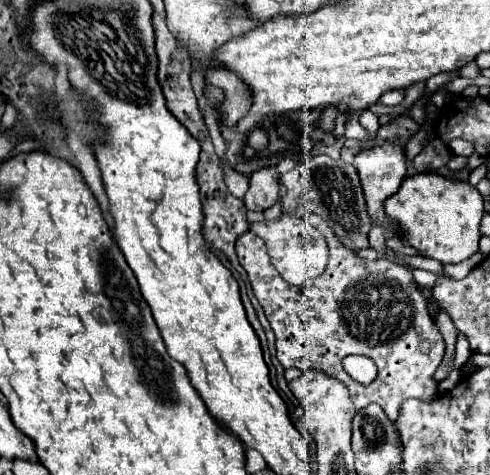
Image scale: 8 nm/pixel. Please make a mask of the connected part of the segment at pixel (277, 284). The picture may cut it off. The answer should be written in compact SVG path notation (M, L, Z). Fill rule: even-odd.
M320 225L316 229L320 229L328 241L330 261L322 275L308 279L302 287L296 287L282 279L282 275L272 265L268 247L262 241L262 237L258 237L252 231L246 231L236 241L236 253L238 253L240 265L246 269L252 291L256 299L260 301L260 305L264 307L270 327L274 329L276 357L284 369L290 369L290 367L298 367L304 371L312 367L324 369L328 375L332 375L334 379L340 379L350 389L350 399L356 409L364 409L370 403L378 403L386 411L388 419L396 421L400 415L402 403L406 399L416 397L422 401L432 401L434 395L438 393L438 381L434 379L434 373L444 355L444 339L428 313L426 297L422 289L416 285L412 269L396 265L388 259L376 259L376 261L362 259L356 251L342 245L336 233L328 225L324 227ZM350 353L366 355L374 359L374 363L378 365L378 377L370 385L348 381L348 373L342 367L342 359Z

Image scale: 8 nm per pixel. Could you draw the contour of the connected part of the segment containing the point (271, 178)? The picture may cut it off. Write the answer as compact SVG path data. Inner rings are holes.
M264 167L250 175L250 189L244 197L248 209L266 211L280 195L280 177L276 175L276 167Z

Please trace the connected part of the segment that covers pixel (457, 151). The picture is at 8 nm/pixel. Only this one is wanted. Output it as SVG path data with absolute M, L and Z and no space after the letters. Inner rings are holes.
M458 139L458 141L452 141L452 143L450 143L450 149L452 149L452 153L454 153L454 155L464 155L464 157L470 157L470 155L474 153L474 147L472 147L472 143L468 143L468 141L462 141L462 139Z

